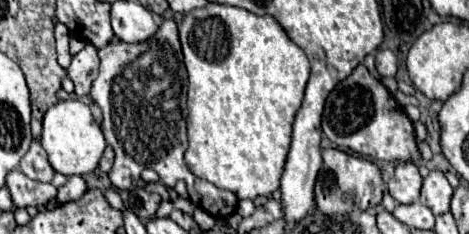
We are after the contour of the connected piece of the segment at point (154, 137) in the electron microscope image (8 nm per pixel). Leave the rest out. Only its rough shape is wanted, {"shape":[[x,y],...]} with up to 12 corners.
{"shape":[[178,24],[108,44],[90,98],[132,190],[144,168],[214,218],[238,196],[186,162]]}

